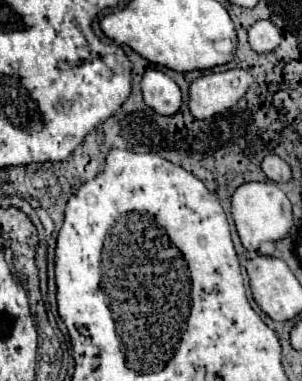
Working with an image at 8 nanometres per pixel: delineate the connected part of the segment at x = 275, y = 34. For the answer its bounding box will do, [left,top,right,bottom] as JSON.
[248,21,280,53]

